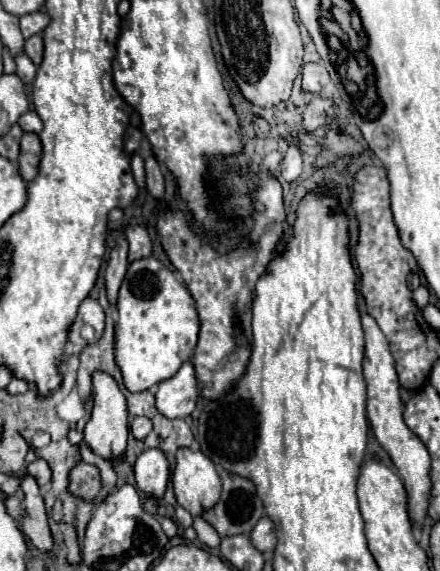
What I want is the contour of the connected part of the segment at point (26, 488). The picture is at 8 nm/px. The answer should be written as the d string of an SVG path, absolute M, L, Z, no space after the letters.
M29 474L21 476L21 490L25 494L23 496L25 514L21 520L21 530L33 542L33 546L37 546L41 552L47 552L51 548L51 532L47 526L45 504L35 478Z

